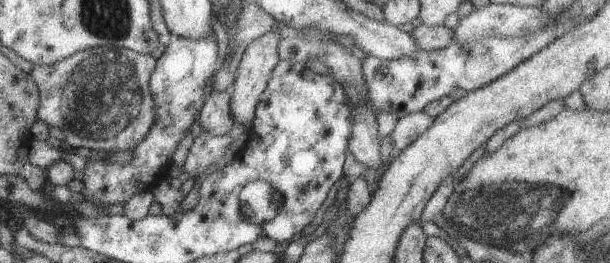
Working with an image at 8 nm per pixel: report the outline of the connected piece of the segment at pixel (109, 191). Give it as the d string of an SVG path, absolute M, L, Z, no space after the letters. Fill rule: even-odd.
M205 36L205 38L175 38L165 48L163 55L156 60L156 67L150 78L150 93L155 102L155 122L151 130L147 133L144 140L141 140L137 146L133 146L132 159L129 162L107 162L100 158L87 158L86 168L83 171L82 182L84 190L81 192L87 202L93 204L104 204L105 207L121 203L127 204L134 194L151 191L158 185L163 185L164 181L169 179L169 166L172 164L173 155L180 145L180 142L187 134L191 134L191 127L196 120L199 120L201 108L207 100L205 86L217 70L219 62L219 48L215 36Z

